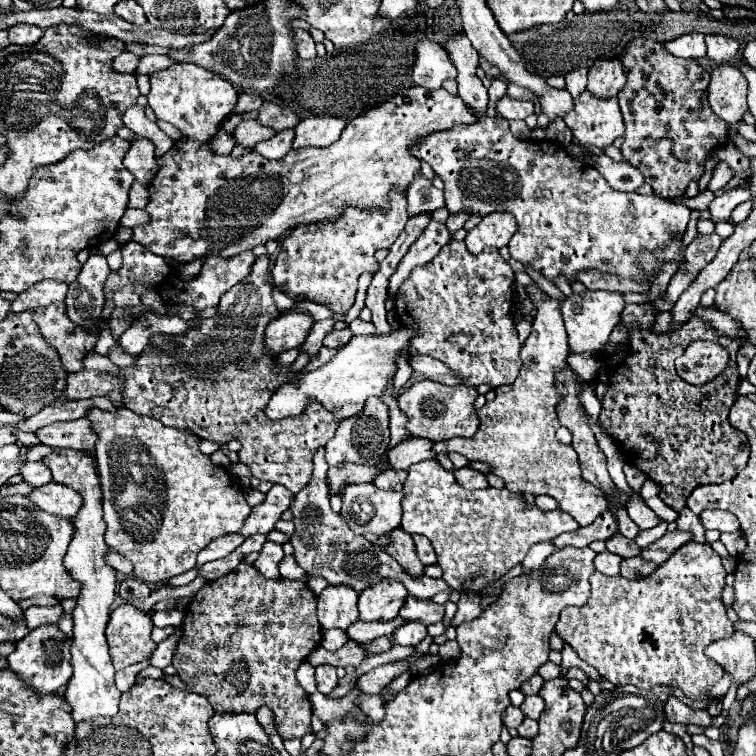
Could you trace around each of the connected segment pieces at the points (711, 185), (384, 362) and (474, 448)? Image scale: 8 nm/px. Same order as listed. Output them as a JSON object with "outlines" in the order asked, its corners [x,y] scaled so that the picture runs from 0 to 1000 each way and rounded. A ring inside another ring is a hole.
{"outlines":[[[[950,214],[950,220],[944,222],[944,230],[942,230],[942,238],[937,241],[937,251],[942,251],[942,254],[952,251],[955,246],[960,246],[968,238],[968,233],[971,230],[968,230],[966,220],[960,214]]],[[[529,434],[521,437],[516,444],[468,444],[458,458],[447,463],[447,468],[429,484],[413,492],[394,492],[384,503],[384,508],[373,508],[360,526],[354,529],[349,545],[357,556],[370,556],[381,550],[402,548],[407,529],[423,532],[437,548],[447,556],[468,550],[479,542],[479,534],[487,524],[503,524],[505,513],[511,513],[513,503],[524,492],[524,466],[542,458],[542,444],[548,437]]],[[[709,376],[698,378],[696,386],[709,402],[712,413],[704,426],[704,439],[688,463],[690,487],[685,492],[685,500],[672,511],[656,513],[656,526],[651,532],[643,532],[632,542],[635,563],[627,577],[577,585],[574,593],[579,593],[579,598],[601,595],[619,608],[643,611],[651,624],[667,635],[667,643],[675,651],[701,651],[706,656],[725,653],[738,664],[738,672],[743,677],[759,683],[767,696],[778,696],[799,675],[804,675],[804,667],[802,656],[796,656],[791,646],[780,643],[780,638],[767,630],[765,603],[759,593],[741,587],[735,579],[735,569],[741,563],[735,540],[738,529],[743,526],[735,511],[735,492],[743,492],[749,487],[749,474],[754,468],[741,415],[741,399],[722,394]]]]}

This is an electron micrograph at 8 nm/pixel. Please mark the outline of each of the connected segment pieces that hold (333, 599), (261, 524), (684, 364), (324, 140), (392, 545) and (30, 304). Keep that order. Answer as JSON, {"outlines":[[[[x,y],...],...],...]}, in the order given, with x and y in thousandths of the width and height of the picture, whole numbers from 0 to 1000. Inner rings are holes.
{"outlines":[[[[434,775],[421,788],[421,820],[426,831],[458,833],[474,820],[474,786],[458,775]]],[[[362,640],[349,664],[336,669],[331,683],[323,688],[323,696],[317,698],[317,709],[328,712],[328,709],[336,709],[336,706],[354,706],[362,693],[370,688],[370,680],[384,669],[384,661],[386,661],[386,651],[370,640]]],[[[918,452],[894,476],[894,492],[913,508],[931,508],[955,492],[963,466],[947,452]]],[[[421,153],[421,185],[389,185],[386,196],[394,198],[399,193],[437,193],[439,188],[444,188],[455,172],[458,161],[452,156],[442,156],[442,153]]],[[[529,696],[521,698],[519,704],[513,704],[516,717],[511,720],[511,730],[526,743],[532,746],[532,751],[537,751],[542,757],[542,762],[558,762],[561,759],[561,749],[553,741],[550,730],[548,730],[548,717],[545,709],[540,704],[534,704]]],[[[53,370],[50,376],[42,376],[34,386],[26,386],[21,392],[21,397],[16,399],[16,410],[32,413],[50,405],[82,399],[87,394],[87,384],[90,384],[90,376],[82,376],[74,370]]]]}

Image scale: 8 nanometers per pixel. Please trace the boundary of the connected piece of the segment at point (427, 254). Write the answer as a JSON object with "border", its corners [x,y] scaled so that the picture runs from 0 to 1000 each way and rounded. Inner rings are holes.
{"border":[[[571,291],[558,307],[558,312],[542,325],[542,331],[529,344],[524,360],[516,368],[513,392],[521,392],[529,376],[542,365],[542,360],[553,352],[561,352],[566,344],[571,344],[593,317],[595,317],[595,310],[590,304],[590,296],[579,296]]]}

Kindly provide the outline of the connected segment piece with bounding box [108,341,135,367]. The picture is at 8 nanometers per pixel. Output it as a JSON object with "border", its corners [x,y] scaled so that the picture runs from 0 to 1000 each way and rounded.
{"border":[[[156,451],[144,464],[143,472],[157,485],[175,484],[179,479],[177,471],[172,471],[171,468],[164,468],[164,466],[161,466],[161,460],[159,460]]]}

